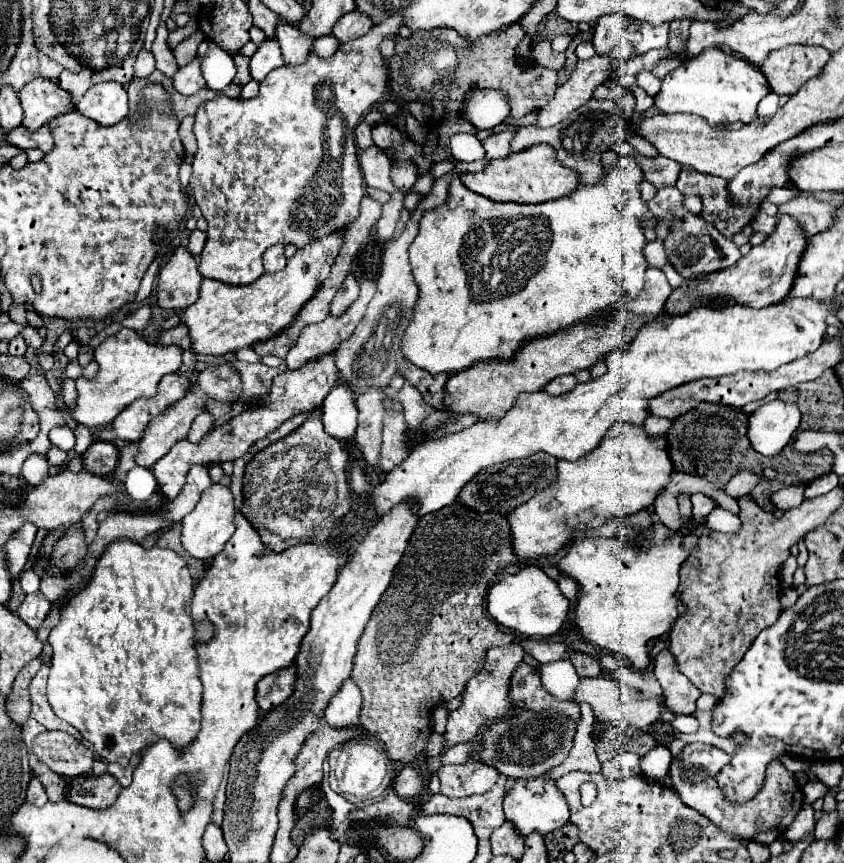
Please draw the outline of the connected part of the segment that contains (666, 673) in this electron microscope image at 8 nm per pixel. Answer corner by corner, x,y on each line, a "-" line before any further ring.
668,649
656,655
654,673
666,693
664,705
676,715
692,715
696,711
700,691
690,683
690,679
682,677
678,667
674,667
674,659
670,659

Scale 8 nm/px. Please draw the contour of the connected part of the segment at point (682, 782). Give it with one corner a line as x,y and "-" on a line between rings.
701,742
688,743
678,755
672,757
670,771
668,771
672,787
676,789
676,793
688,807
706,815
722,831
756,841
756,843
770,845
772,841
778,839
778,835
786,831
786,827
794,821
794,817
798,815
804,803
804,795
796,785
794,773
790,773
780,761
772,761
770,767
766,769
766,783
762,791
750,803
732,805
722,799
722,793
718,791
718,785
714,779
716,773
722,769
722,765
726,765
728,761
730,761
730,755
726,755
724,751
712,745
704,745

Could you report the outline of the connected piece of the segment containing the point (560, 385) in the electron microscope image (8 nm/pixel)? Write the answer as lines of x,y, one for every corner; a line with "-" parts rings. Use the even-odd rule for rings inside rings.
562,375
562,377
552,379
552,381
548,383
546,391
548,391
550,395
562,395
562,393
568,393
570,389
574,389
576,383
578,383
578,381
576,381
574,375

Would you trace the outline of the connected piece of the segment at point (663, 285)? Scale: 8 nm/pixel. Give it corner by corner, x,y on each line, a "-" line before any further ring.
648,269
646,271
646,281
642,291
638,293
636,299
632,299
630,303
622,303
624,309
630,309
630,313
634,315
644,315
648,317
656,317
662,309
666,299
670,297
672,287
666,281
666,275
660,273
660,269

